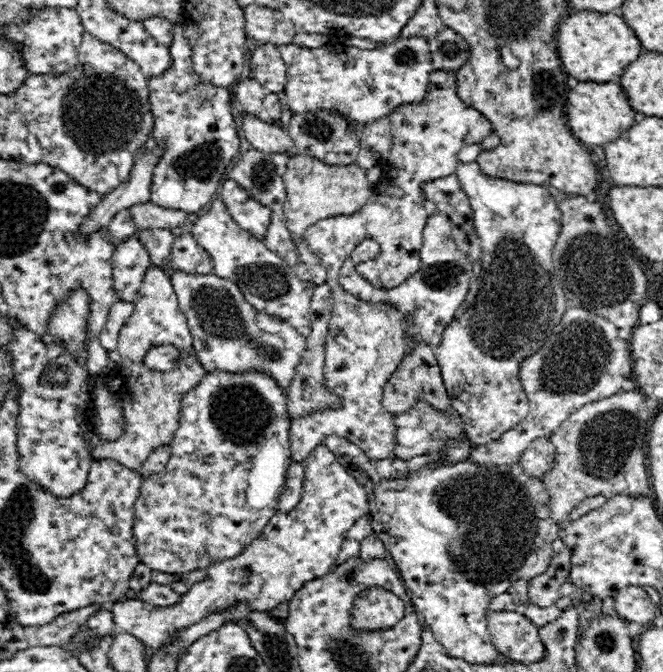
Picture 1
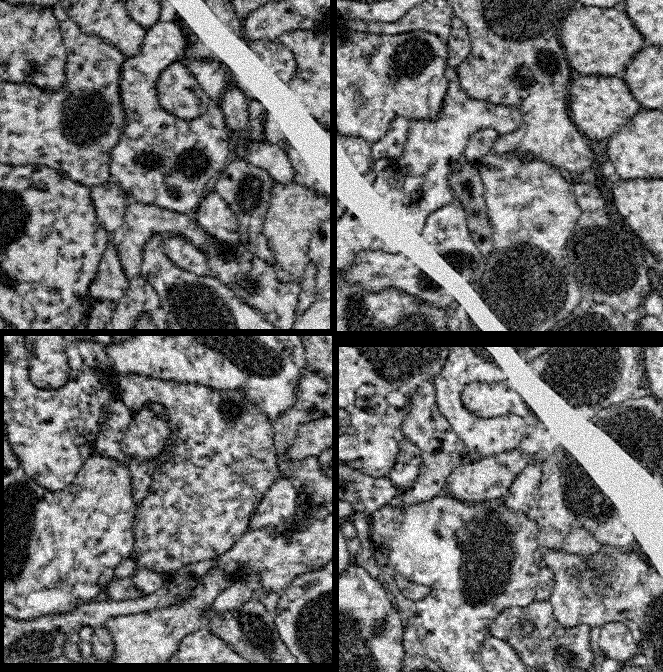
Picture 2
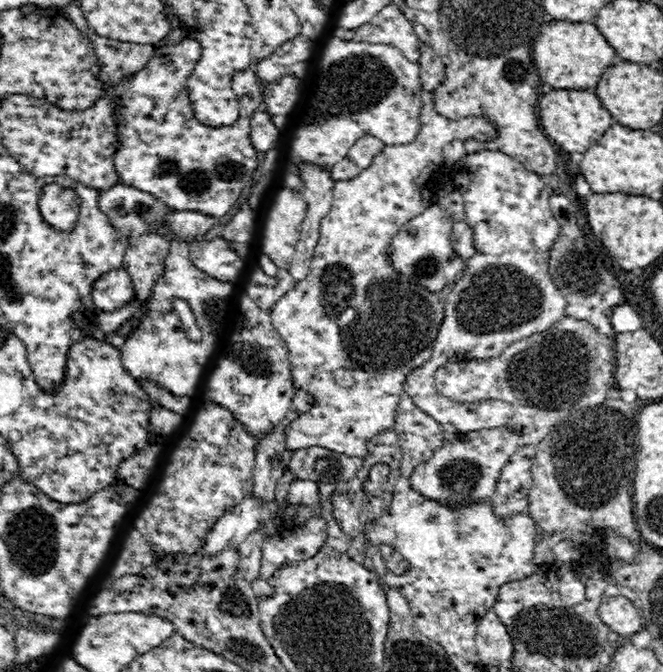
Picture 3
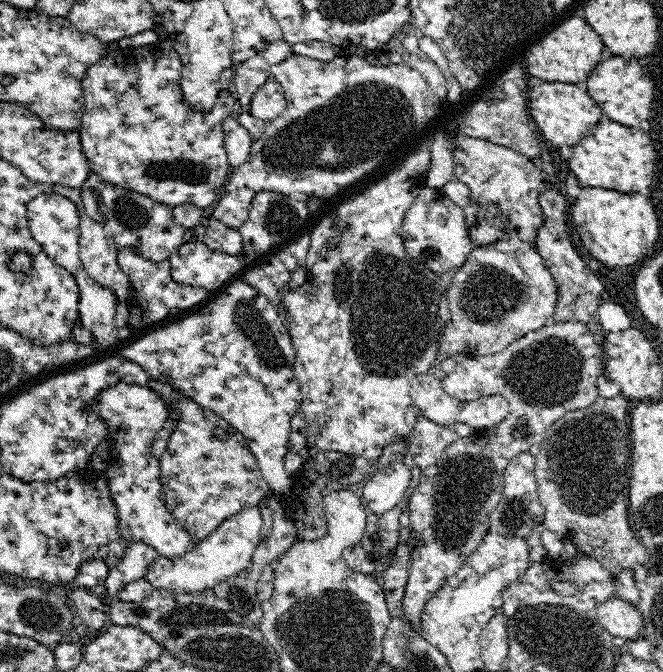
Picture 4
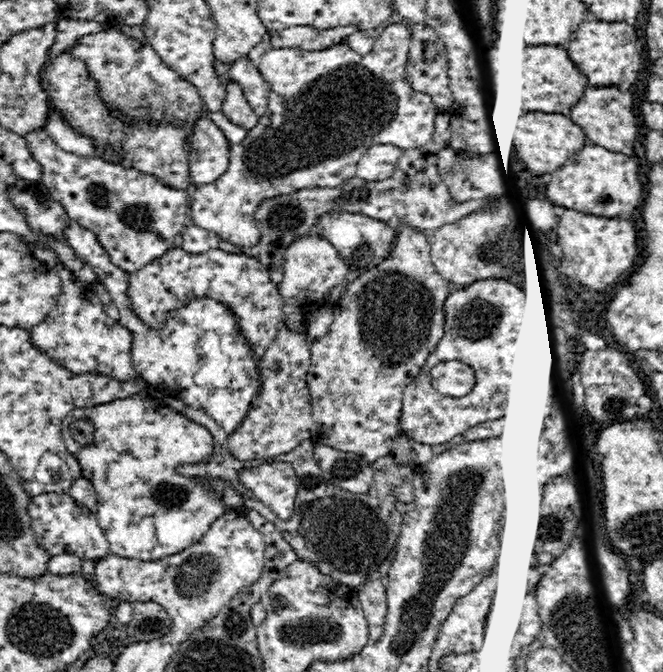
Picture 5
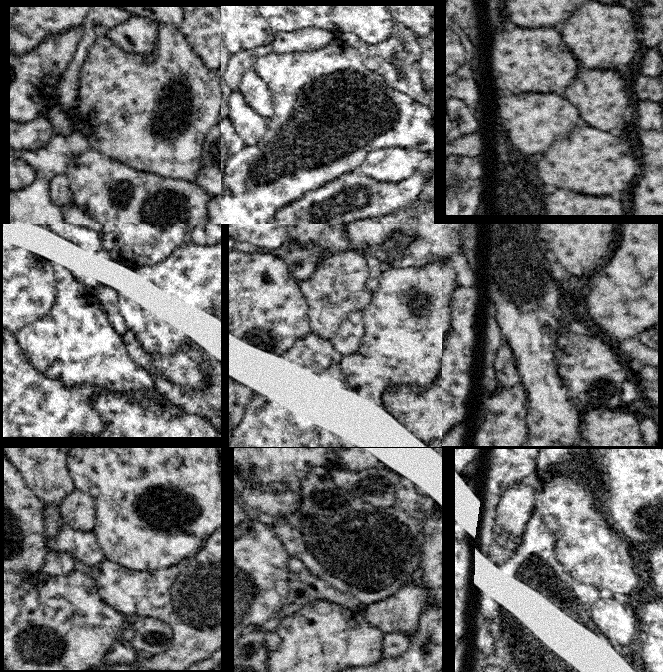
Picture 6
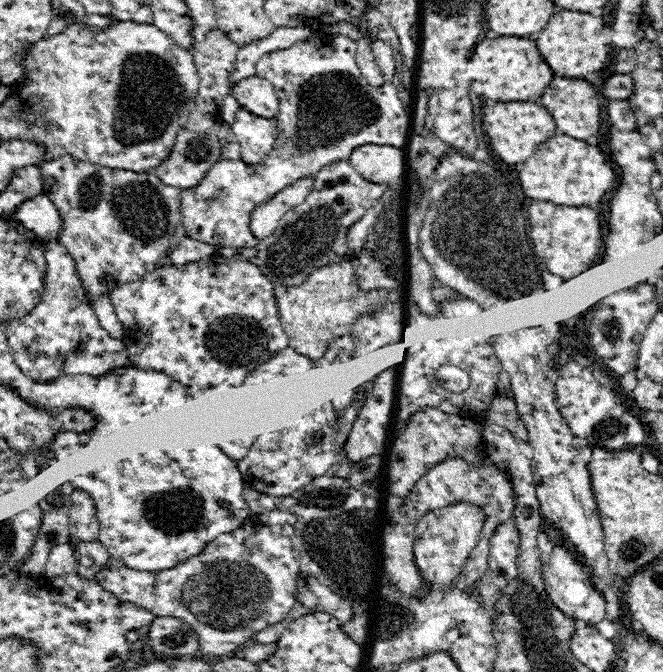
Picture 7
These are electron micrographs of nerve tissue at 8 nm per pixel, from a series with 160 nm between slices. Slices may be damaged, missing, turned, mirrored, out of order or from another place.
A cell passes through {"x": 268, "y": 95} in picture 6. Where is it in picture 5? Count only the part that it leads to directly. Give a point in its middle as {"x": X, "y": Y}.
{"x": 245, "y": 71}

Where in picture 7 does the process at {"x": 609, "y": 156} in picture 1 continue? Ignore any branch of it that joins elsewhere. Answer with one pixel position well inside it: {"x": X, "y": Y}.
{"x": 565, "y": 170}

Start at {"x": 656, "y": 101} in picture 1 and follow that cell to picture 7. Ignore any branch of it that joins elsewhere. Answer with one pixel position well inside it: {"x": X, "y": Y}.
{"x": 577, "y": 106}

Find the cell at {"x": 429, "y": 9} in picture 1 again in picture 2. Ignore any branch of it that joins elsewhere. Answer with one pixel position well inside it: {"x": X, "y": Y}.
{"x": 435, "y": 14}

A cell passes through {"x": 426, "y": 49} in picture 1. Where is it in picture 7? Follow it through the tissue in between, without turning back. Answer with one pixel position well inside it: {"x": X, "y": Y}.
{"x": 328, "y": 110}

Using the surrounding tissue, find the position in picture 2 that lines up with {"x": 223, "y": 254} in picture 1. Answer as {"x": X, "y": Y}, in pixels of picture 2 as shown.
{"x": 209, "y": 257}

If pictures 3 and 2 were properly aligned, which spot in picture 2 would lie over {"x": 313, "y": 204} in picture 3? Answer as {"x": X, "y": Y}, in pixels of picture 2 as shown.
{"x": 320, "y": 215}

